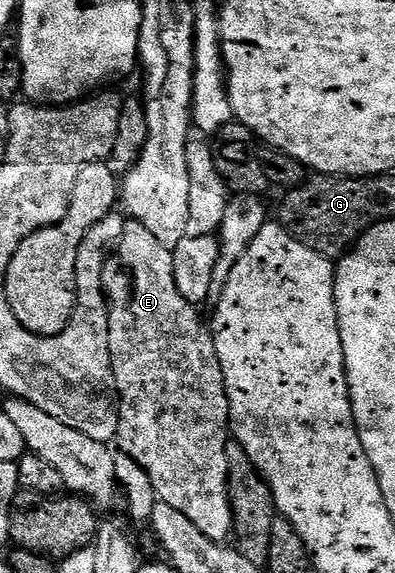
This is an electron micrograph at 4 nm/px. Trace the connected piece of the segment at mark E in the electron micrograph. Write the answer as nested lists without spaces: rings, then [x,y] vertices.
[[[133,219],[127,220],[122,238],[119,239],[112,256],[106,262],[106,272],[104,274],[104,292],[106,304],[110,314],[110,330],[108,339],[110,340],[110,358],[112,359],[112,371],[114,372],[114,386],[118,389],[118,435],[116,438],[117,448],[128,454],[136,463],[140,463],[152,479],[154,496],[157,500],[168,503],[168,507],[176,507],[176,511],[181,511],[183,515],[188,515],[204,535],[213,541],[225,542],[226,536],[235,532],[234,508],[230,505],[230,476],[228,475],[228,443],[232,439],[230,431],[230,404],[228,403],[228,391],[224,383],[224,371],[220,367],[220,359],[216,355],[216,343],[211,326],[201,317],[199,306],[188,303],[184,295],[180,295],[180,287],[176,285],[176,275],[174,274],[174,255],[148,227],[144,227],[140,222]]]

